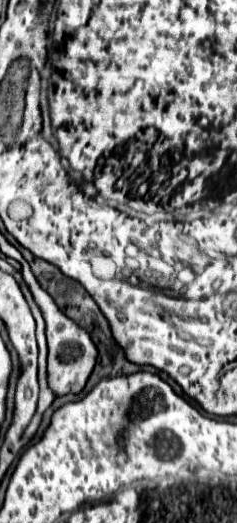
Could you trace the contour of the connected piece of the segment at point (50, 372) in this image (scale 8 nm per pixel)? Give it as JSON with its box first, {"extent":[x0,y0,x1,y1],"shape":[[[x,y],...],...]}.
{"extent":[33,291,97,395],"shape":[[[35,291],[33,295],[35,303],[41,309],[41,315],[47,323],[47,347],[49,347],[49,357],[47,357],[47,383],[49,389],[57,395],[77,395],[83,391],[95,361],[97,361],[97,349],[91,343],[91,337],[87,335],[87,331],[83,331],[81,327],[75,327],[75,323],[71,323],[71,319],[67,319],[59,307],[55,307],[55,301],[47,295],[47,291]]]}

